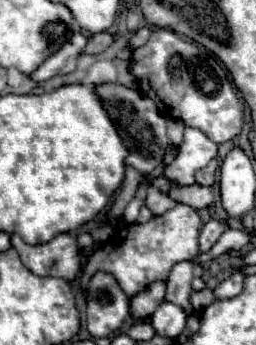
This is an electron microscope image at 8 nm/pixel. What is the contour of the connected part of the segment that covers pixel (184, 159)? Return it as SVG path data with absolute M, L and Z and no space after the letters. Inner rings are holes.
M194 127L184 129L184 139L178 145L178 155L164 167L164 177L180 187L194 185L194 173L206 167L218 153L218 145Z

